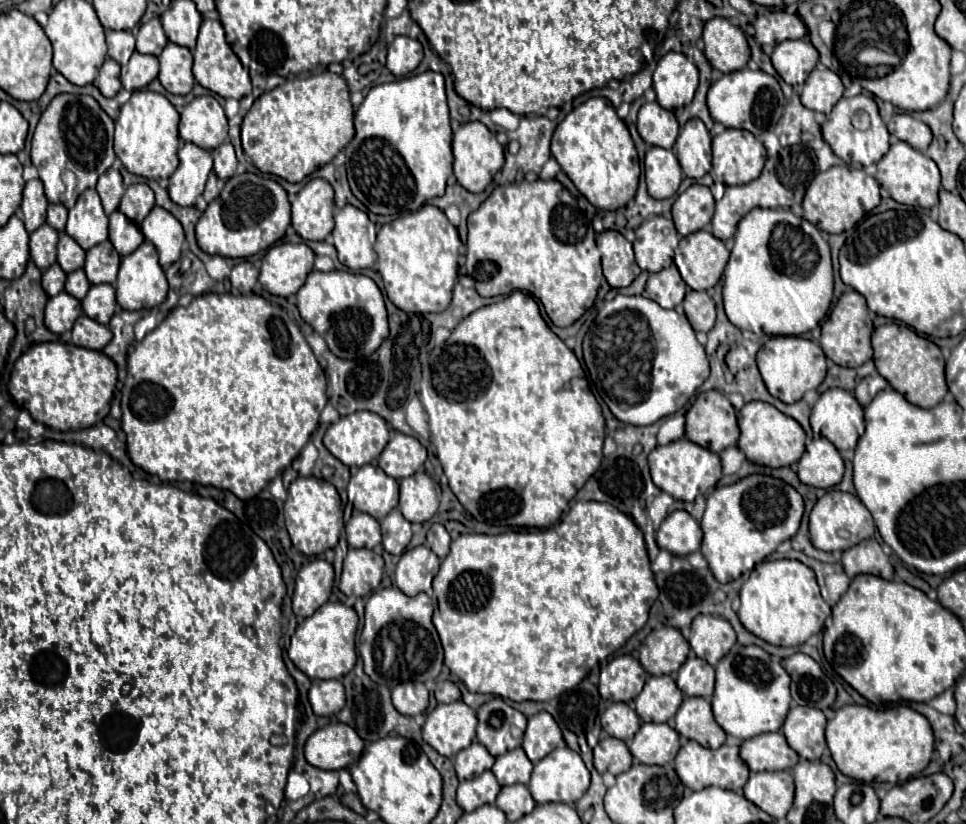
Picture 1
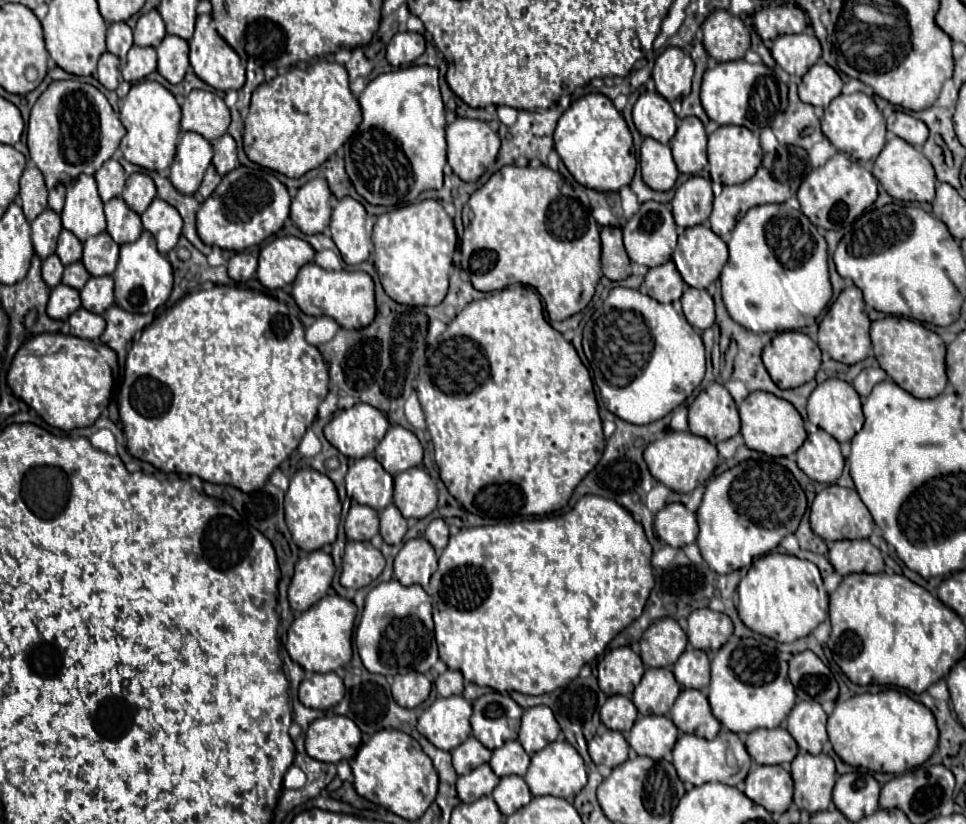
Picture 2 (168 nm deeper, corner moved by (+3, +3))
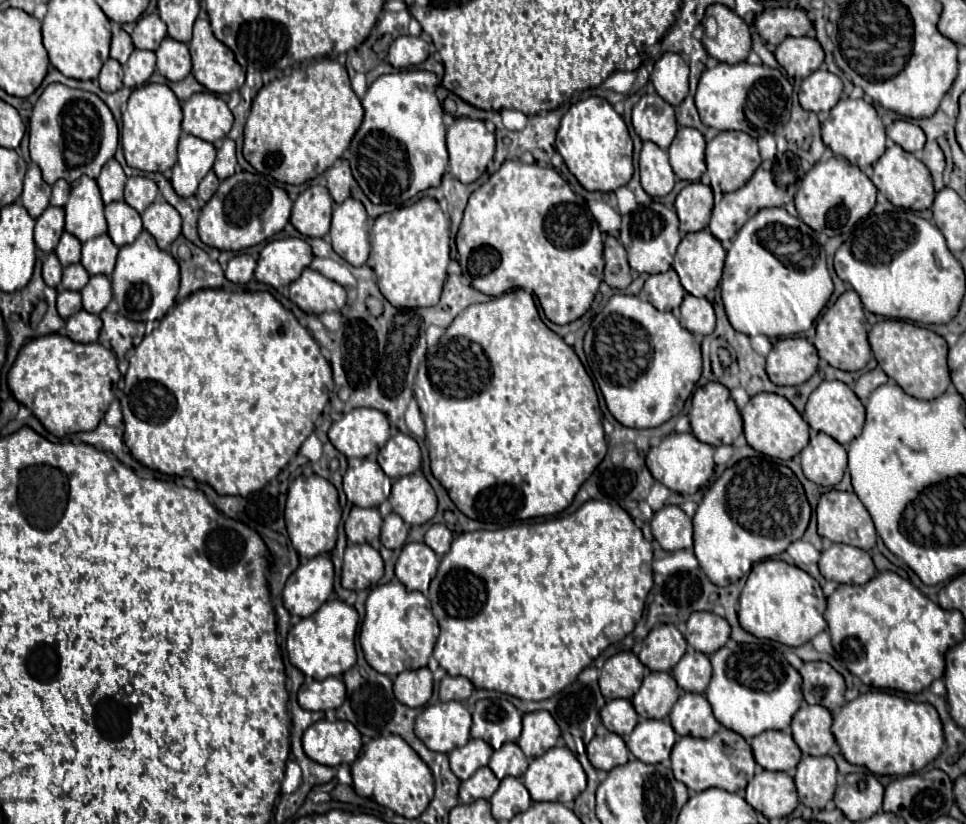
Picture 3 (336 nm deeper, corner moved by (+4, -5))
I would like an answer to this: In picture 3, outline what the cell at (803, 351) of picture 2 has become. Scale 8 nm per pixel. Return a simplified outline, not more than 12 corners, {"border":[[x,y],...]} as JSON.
{"border":[[802,337],[780,339],[766,357],[776,385],[802,385],[818,353]]}

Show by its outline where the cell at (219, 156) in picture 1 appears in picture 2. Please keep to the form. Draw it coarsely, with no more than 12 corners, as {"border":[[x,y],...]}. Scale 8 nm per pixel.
{"border":[[229,133],[213,141],[213,165],[221,175],[237,167],[237,147]]}

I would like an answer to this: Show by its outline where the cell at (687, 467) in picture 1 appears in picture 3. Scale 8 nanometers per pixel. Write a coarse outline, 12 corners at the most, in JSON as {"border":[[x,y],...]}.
{"border":[[670,433],[646,455],[652,477],[694,495],[714,473],[714,447]]}

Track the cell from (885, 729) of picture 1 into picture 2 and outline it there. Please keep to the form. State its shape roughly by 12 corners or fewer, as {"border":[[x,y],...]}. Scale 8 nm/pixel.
{"border":[[897,689],[837,703],[845,763],[905,773],[931,757],[933,713]]}

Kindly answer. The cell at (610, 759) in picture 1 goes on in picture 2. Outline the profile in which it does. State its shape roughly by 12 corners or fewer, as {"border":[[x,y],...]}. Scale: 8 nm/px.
{"border":[[607,729],[589,741],[593,763],[617,767],[627,761],[629,743]]}

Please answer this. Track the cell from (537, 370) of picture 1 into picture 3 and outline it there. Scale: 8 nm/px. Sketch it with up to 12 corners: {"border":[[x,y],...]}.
{"border":[[534,297],[460,313],[414,387],[470,519],[564,511],[606,455]]}

